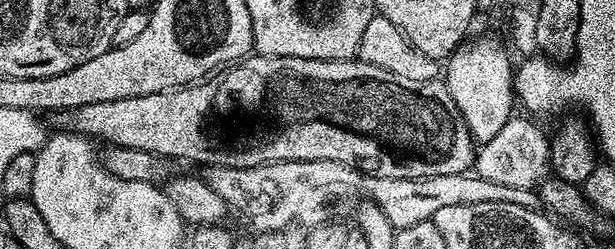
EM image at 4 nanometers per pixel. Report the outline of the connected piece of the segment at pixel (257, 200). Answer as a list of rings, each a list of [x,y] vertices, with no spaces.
[[[286,161],[267,163],[257,167],[209,166],[203,172],[204,182],[222,197],[222,201],[233,211],[241,211],[252,222],[253,232],[280,233],[291,223],[301,223],[304,229],[327,224],[336,206],[347,195],[361,191],[364,197],[377,203],[382,213],[399,229],[418,225],[434,217],[438,209],[446,205],[482,205],[498,201],[506,205],[522,205],[531,211],[541,210],[539,190],[514,188],[488,181],[477,173],[442,173],[438,177],[399,179],[398,177],[374,177],[355,171],[353,167],[338,161]]]

